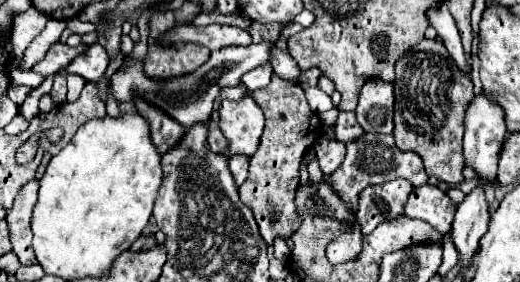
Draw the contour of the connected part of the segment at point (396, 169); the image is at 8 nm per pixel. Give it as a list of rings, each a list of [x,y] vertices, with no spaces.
[[[363,134],[363,138],[347,144],[347,156],[339,170],[331,176],[331,186],[343,198],[345,206],[355,212],[355,202],[359,192],[369,184],[383,184],[395,178],[407,178],[413,186],[421,186],[427,180],[423,160],[417,152],[403,152],[395,146],[395,138],[391,134]]]

